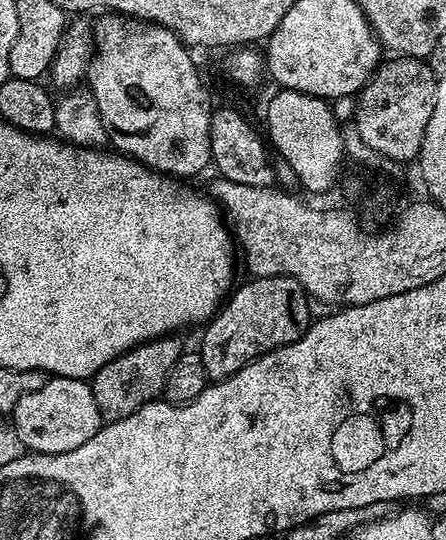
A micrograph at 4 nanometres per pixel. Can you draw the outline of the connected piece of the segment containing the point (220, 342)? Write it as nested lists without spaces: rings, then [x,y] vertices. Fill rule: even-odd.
[[[269,276],[252,277],[247,281],[251,282],[236,285],[230,291],[215,317],[206,323],[201,353],[208,379],[222,380],[233,376],[233,372],[245,368],[253,360],[285,344],[293,344],[313,321],[312,303],[297,280],[289,276]]]

